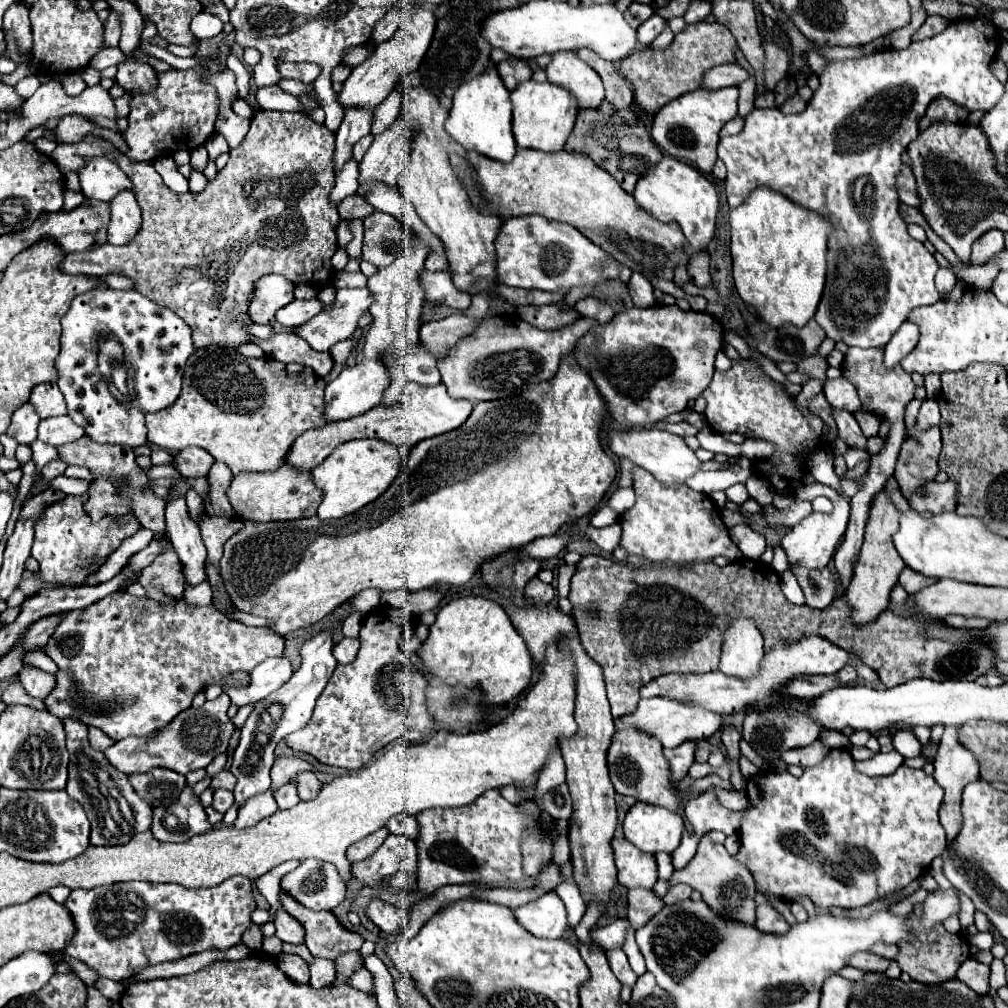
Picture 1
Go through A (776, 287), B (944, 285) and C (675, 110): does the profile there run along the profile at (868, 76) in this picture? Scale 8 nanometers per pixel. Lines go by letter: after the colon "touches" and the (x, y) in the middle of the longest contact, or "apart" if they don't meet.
A: touches (808, 210)
B: touches (934, 282)
C: touches (717, 148)

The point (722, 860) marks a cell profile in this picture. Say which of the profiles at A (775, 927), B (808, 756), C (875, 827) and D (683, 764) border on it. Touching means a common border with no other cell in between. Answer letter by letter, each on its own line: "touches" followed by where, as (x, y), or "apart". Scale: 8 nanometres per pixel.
A: touches (755, 915)
B: apart
C: touches (748, 870)
D: apart

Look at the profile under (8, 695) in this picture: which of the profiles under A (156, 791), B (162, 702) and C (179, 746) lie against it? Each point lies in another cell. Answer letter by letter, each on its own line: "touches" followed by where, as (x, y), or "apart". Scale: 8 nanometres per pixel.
A: apart
B: touches (44, 704)
C: apart

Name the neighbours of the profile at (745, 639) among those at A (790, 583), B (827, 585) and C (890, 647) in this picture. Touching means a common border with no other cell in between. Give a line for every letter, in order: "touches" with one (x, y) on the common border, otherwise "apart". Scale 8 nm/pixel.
A: apart
B: apart
C: touches (730, 624)

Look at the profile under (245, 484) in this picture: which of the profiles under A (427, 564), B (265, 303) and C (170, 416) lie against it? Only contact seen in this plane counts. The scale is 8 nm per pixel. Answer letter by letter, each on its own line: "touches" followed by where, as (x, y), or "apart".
A: touches (279, 521)
B: apart
C: touches (258, 471)

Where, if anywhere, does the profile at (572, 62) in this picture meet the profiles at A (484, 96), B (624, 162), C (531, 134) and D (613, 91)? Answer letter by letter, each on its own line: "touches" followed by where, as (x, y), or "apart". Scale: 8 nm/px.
A: apart
B: touches (593, 108)
C: touches (566, 90)
D: touches (594, 70)

